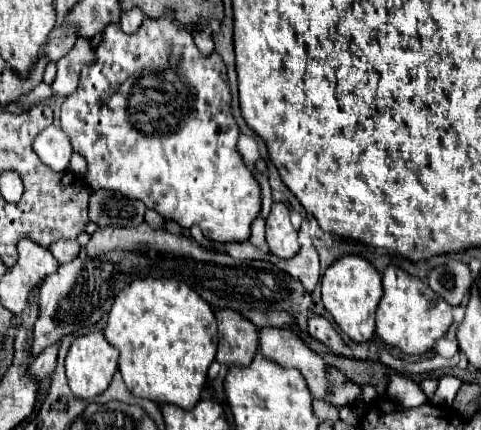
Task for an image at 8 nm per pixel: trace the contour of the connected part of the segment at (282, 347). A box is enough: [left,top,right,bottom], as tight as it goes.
[259,327,363,407]

